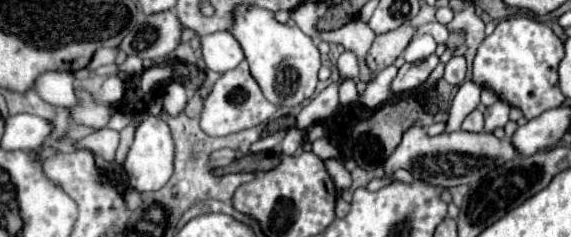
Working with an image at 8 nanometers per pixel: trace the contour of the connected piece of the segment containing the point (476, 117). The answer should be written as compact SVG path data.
M474 109L462 123L462 129L464 131L470 131L470 133L480 133L484 127L484 119L482 119L482 113L478 109Z

